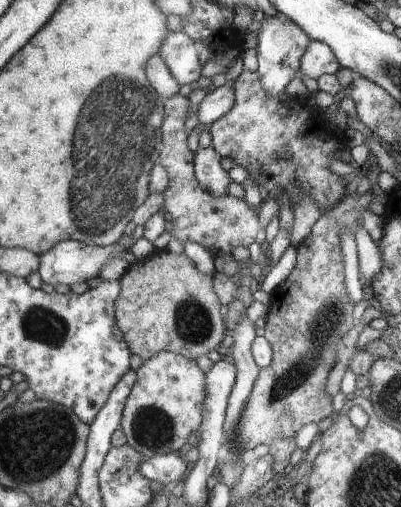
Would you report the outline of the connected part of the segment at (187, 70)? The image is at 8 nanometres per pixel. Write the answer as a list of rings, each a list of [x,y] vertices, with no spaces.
[[[186,33],[164,35],[157,54],[179,86],[188,85],[200,76],[202,65],[198,63],[198,44]]]

